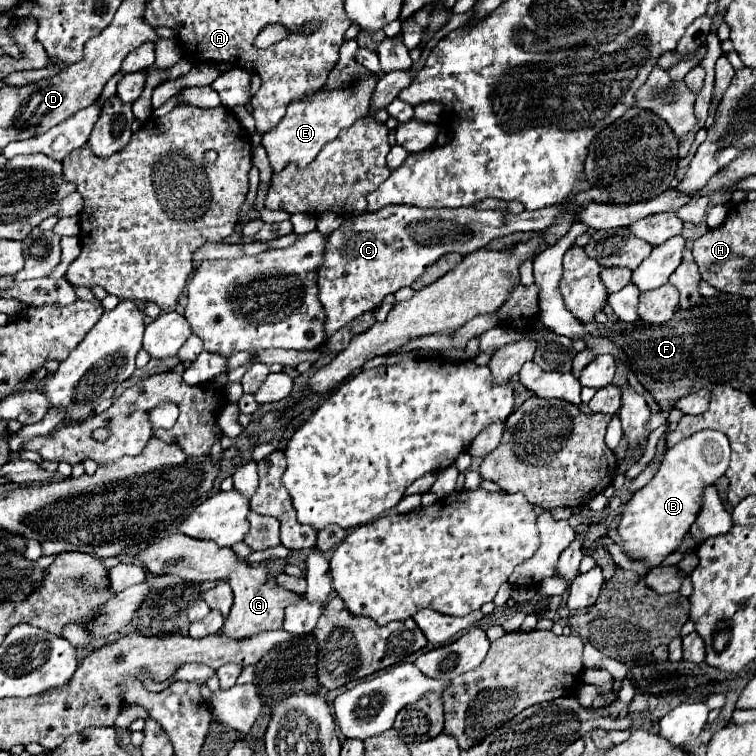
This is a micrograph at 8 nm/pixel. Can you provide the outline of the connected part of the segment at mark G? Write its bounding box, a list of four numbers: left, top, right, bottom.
[138,533,302,639]

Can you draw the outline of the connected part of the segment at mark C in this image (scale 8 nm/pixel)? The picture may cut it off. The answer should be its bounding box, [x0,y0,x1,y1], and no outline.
[318,205,564,335]

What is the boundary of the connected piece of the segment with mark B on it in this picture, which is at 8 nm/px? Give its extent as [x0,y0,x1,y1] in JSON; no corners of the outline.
[618,431,730,569]

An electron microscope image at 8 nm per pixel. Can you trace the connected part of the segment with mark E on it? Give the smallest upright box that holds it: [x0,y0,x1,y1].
[262,79,374,173]

